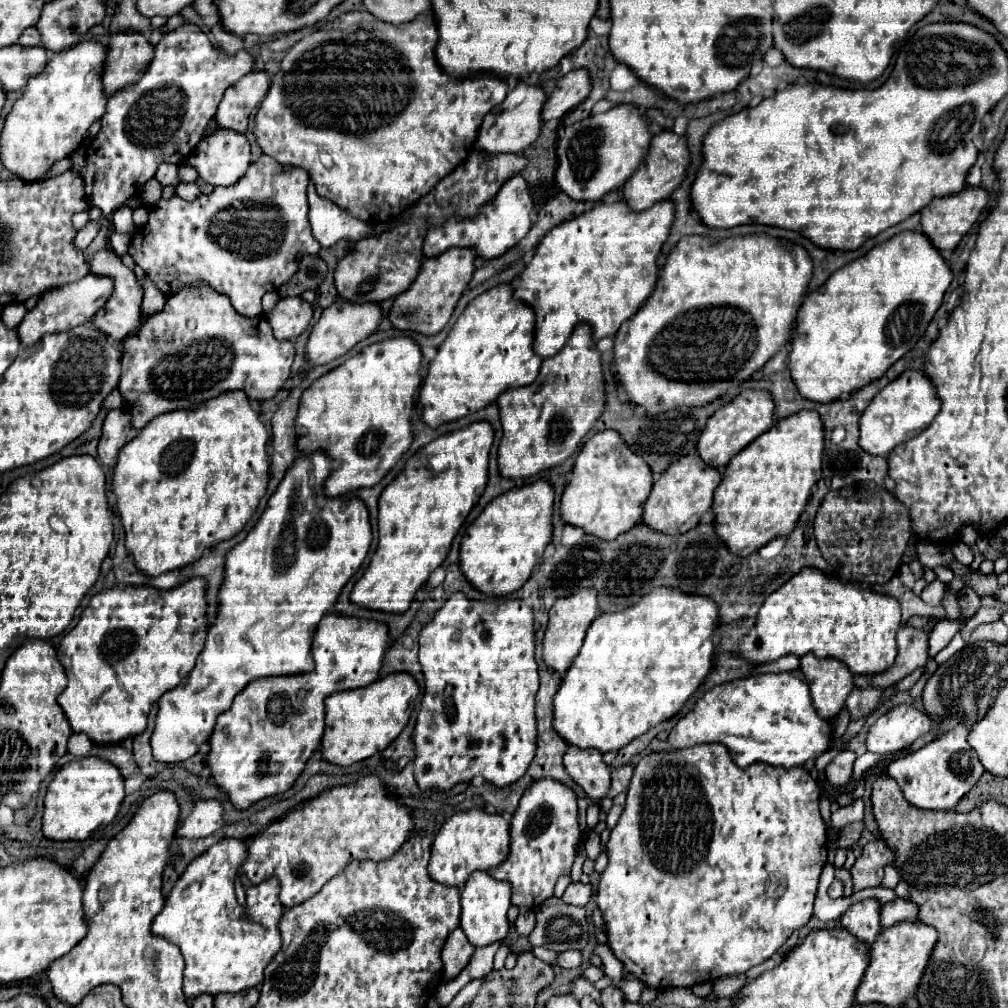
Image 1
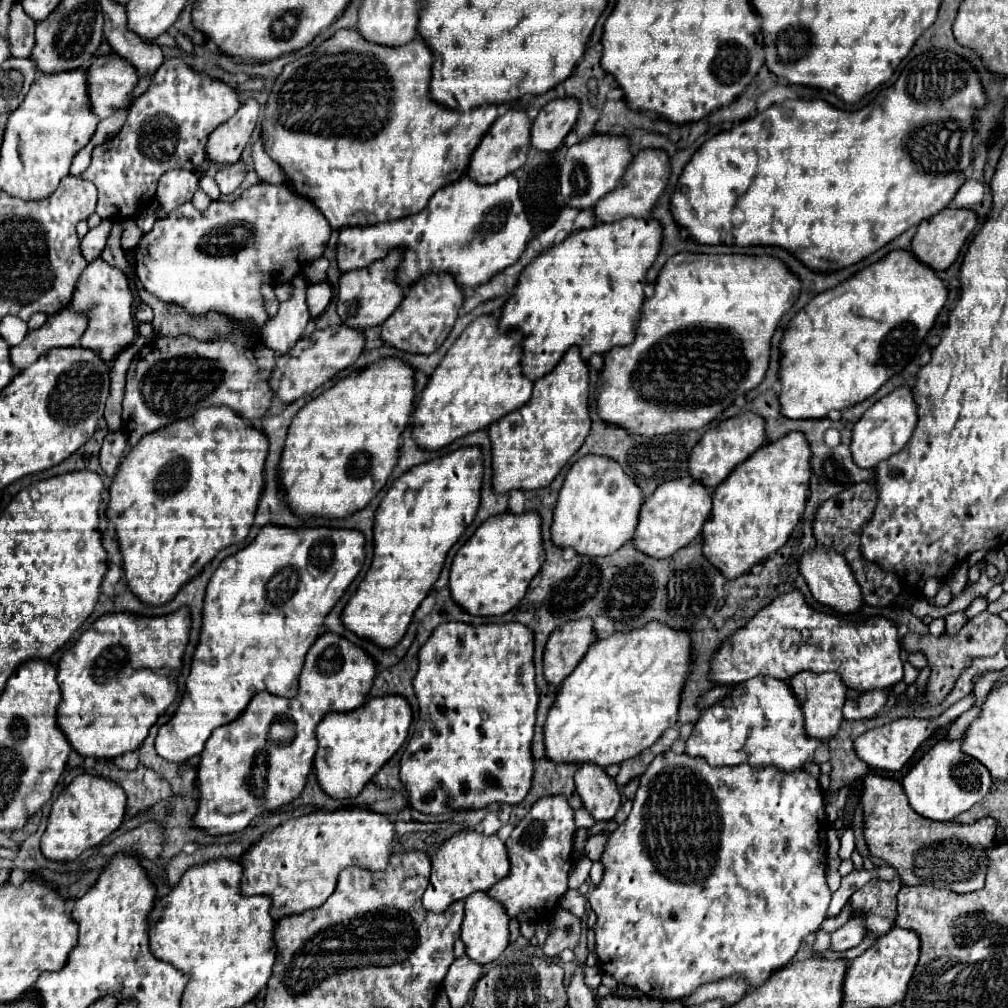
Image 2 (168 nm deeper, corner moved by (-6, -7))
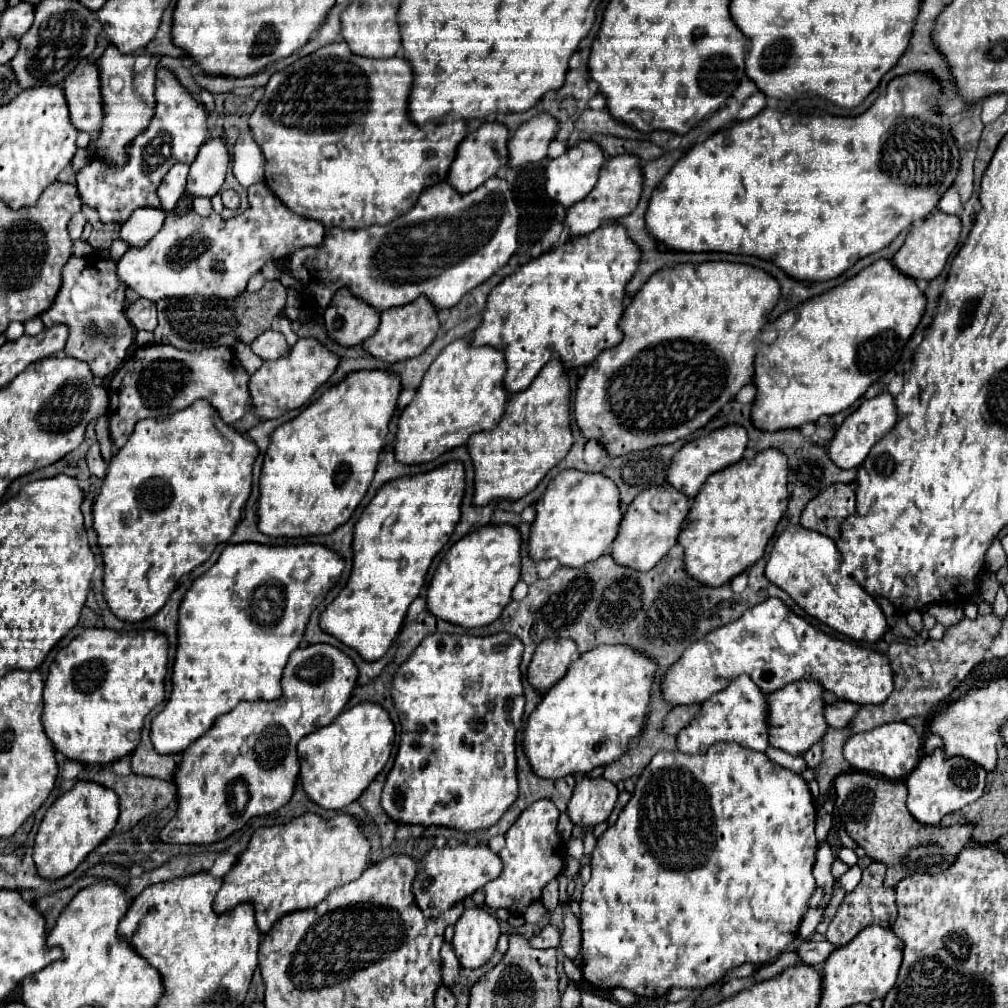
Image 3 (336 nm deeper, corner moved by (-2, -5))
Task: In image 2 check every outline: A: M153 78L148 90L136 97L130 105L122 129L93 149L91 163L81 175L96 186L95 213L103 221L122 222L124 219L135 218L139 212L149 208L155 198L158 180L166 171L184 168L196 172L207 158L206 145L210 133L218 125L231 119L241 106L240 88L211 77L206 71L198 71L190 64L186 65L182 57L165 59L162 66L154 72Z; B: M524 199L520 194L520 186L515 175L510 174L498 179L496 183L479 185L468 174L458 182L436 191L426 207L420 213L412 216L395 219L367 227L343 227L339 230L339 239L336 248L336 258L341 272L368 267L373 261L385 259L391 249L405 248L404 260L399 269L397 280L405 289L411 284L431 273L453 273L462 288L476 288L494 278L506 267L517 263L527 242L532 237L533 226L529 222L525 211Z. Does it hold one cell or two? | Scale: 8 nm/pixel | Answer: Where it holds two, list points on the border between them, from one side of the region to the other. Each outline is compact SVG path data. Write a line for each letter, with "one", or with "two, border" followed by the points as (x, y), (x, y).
A: one
B: one

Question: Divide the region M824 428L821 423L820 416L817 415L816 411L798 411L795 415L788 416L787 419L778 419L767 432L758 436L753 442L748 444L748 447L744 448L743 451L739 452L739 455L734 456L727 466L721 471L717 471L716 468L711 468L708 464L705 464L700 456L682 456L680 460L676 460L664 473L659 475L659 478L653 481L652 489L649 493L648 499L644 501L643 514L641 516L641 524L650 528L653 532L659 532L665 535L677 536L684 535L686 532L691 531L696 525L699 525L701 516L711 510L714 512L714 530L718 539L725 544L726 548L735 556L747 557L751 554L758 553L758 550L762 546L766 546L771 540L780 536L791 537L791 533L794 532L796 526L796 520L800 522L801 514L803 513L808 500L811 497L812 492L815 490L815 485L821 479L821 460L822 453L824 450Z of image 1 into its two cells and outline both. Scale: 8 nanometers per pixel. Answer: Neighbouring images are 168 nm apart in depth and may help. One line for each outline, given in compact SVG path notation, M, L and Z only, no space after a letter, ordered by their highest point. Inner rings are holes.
M808 410L798 411L795 415L788 416L787 419L778 419L778 422L775 422L772 428L748 444L748 447L740 451L739 455L734 456L730 462L728 462L727 466L721 470L720 484L718 484L714 492L711 511L714 512L713 524L718 539L725 544L726 548L728 548L733 555L747 557L751 554L758 553L758 550L760 550L762 546L766 546L766 544L775 538L780 536L791 537L791 533L794 532L796 526L799 524L796 523L796 520L798 522L802 520L800 515L803 513L812 492L815 490L815 485L819 479L821 479L821 460L824 450L824 441L824 428L817 412Z
M700 456L680 457L653 481L648 499L644 501L641 524L653 532L670 536L684 535L699 525L701 516L711 510L713 495L720 479L721 471L709 467Z

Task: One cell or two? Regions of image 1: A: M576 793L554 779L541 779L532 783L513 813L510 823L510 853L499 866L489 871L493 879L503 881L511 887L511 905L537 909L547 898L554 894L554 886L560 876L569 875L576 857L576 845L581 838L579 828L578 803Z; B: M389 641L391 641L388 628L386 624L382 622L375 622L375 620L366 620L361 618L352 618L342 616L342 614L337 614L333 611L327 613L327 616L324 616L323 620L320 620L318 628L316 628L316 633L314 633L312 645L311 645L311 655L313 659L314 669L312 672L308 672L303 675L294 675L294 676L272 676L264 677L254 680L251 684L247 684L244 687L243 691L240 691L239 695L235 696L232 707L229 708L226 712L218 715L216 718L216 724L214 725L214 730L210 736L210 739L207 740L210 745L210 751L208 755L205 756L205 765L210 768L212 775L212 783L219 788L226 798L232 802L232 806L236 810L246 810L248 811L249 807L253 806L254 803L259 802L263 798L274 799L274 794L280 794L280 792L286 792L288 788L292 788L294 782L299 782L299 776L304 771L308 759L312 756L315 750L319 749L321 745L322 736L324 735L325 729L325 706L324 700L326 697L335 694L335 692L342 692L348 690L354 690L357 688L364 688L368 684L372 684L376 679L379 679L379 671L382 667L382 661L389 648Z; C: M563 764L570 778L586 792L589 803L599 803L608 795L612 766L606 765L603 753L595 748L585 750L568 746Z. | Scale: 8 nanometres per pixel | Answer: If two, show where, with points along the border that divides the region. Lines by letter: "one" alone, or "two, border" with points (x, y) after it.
A: one
B: one
C: one

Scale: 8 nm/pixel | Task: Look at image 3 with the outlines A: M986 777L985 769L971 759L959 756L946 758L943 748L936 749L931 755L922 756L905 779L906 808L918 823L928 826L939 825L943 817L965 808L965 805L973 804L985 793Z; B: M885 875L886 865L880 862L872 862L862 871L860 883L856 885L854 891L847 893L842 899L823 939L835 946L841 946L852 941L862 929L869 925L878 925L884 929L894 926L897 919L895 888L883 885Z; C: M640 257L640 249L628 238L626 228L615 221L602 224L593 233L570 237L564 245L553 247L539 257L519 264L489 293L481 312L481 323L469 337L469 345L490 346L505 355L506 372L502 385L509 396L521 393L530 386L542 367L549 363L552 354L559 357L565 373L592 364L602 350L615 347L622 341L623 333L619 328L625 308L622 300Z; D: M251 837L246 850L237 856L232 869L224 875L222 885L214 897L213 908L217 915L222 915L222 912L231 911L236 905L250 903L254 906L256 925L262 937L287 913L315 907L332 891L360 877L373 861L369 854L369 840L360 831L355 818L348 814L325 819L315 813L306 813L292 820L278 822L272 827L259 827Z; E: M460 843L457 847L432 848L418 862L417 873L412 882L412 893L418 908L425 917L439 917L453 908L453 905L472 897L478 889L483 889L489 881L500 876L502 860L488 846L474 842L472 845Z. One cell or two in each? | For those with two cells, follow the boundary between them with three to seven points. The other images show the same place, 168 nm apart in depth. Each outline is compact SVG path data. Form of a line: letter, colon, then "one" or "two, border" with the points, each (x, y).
A: one
B: one
C: one
D: one
E: one

